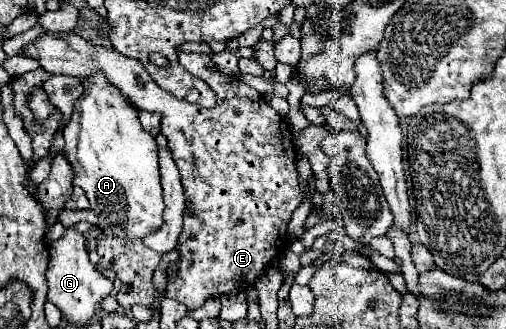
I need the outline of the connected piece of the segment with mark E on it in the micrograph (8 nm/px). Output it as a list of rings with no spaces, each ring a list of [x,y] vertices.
[[[48,32],[36,38],[34,42],[26,44],[20,50],[20,54],[28,58],[36,58],[40,62],[40,68],[44,68],[50,74],[84,76],[84,74],[96,74],[96,70],[100,70],[140,110],[162,114],[162,134],[168,138],[168,148],[172,150],[172,158],[180,170],[184,198],[186,198],[184,226],[176,246],[180,252],[180,266],[176,270],[176,276],[166,278],[168,298],[182,302],[188,310],[196,310],[206,302],[206,298],[222,296],[232,290],[250,288],[256,284],[266,264],[280,258],[282,252],[288,248],[290,240],[286,236],[286,228],[292,212],[302,204],[304,198],[298,186],[298,172],[294,160],[296,148],[292,142],[292,132],[288,128],[288,122],[266,104],[260,92],[240,82],[240,78],[216,72],[212,66],[212,58],[208,54],[182,52],[180,64],[190,74],[208,82],[208,86],[214,88],[218,104],[216,108],[210,110],[204,110],[202,106],[192,106],[190,102],[180,102],[164,88],[160,88],[156,82],[152,82],[150,74],[144,70],[140,62],[132,58],[124,58],[114,48],[104,48],[86,42],[74,32]]]

